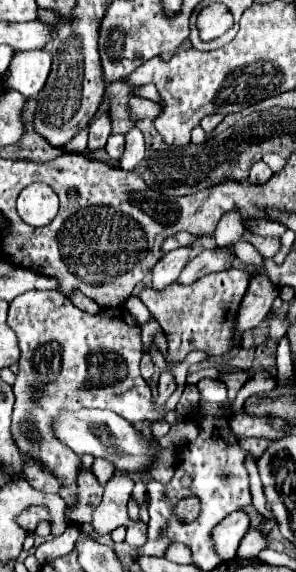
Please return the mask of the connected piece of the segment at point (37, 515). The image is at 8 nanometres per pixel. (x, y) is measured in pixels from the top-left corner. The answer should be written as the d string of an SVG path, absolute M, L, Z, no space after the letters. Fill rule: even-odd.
M28 506L20 514L20 518L16 518L16 522L26 531L35 531L35 525L42 522L42 520L48 520L50 522L48 508L46 506Z

